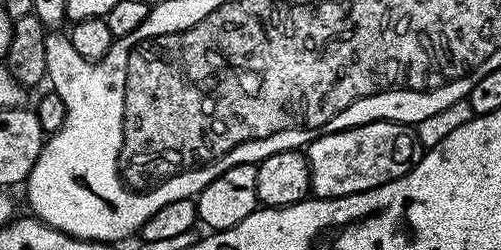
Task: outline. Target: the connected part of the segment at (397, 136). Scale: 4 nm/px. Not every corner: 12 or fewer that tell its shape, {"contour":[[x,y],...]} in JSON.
{"contour":[[394,120],[304,148],[319,200],[408,174],[423,151]]}

